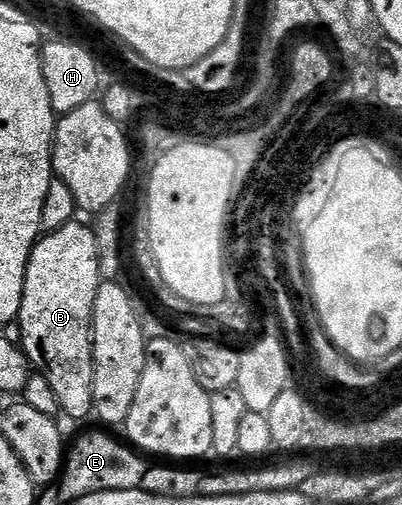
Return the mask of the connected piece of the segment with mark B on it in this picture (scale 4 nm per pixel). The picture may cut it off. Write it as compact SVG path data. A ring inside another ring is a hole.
M75 221L64 225L60 229L43 234L38 242L34 244L30 260L28 261L28 269L26 270L26 280L24 281L24 297L22 298L22 308L17 317L17 324L22 331L21 348L25 351L27 357L30 358L31 364L45 377L48 385L52 385L52 393L56 393L56 401L58 402L58 410L64 416L70 419L86 419L94 415L94 341L88 337L88 328L91 326L94 318L94 306L96 305L96 293L98 292L98 284L103 282L100 273L100 265L98 264L98 246L96 245L96 237L93 230L89 226L86 227L81 221Z

